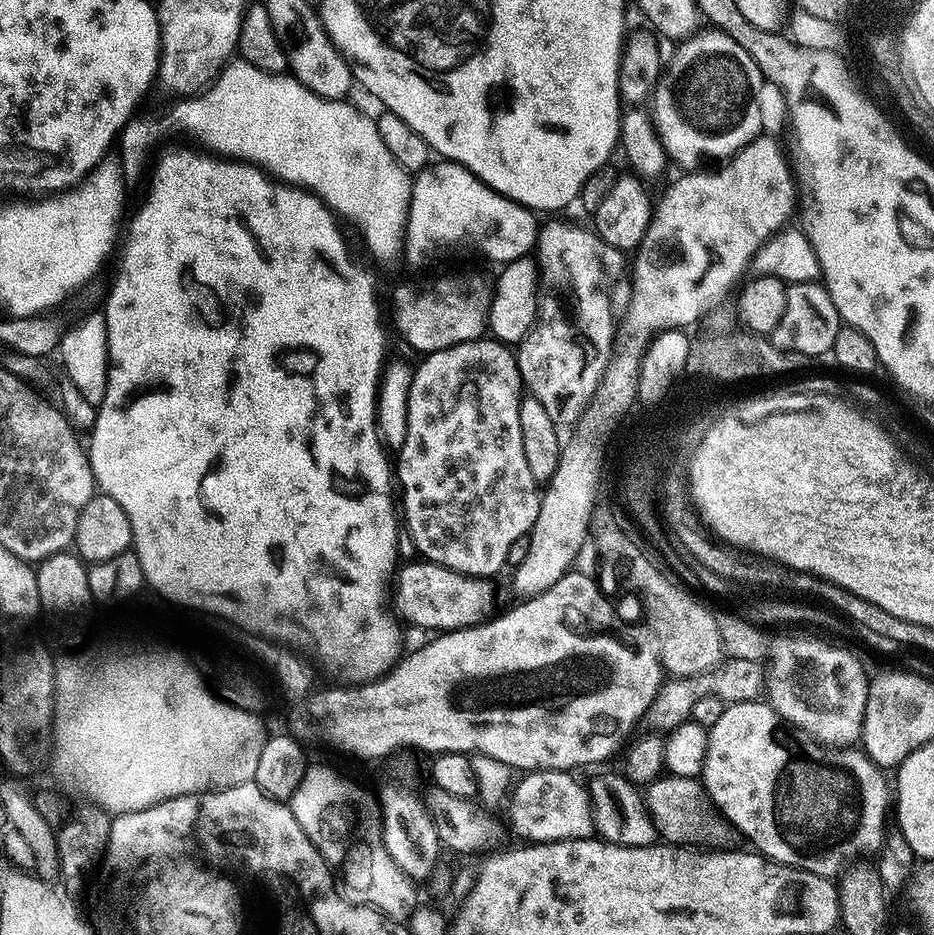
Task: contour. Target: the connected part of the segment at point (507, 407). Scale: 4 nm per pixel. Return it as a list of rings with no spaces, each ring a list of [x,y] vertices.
[[[475,338],[467,340],[449,348],[439,349],[437,352],[427,353],[420,365],[414,368],[412,381],[410,382],[408,396],[408,413],[406,414],[406,440],[405,444],[398,450],[400,456],[394,460],[394,476],[398,481],[398,492],[404,495],[404,508],[402,504],[402,524],[408,527],[408,536],[412,539],[412,544],[417,548],[419,555],[423,559],[433,563],[441,564],[444,568],[449,568],[455,572],[461,572],[464,576],[479,576],[481,578],[495,577],[495,572],[503,569],[508,564],[508,558],[502,558],[504,548],[502,548],[502,536],[498,536],[498,528],[488,528],[492,524],[492,516],[486,512],[484,514],[484,504],[490,500],[490,484],[494,478],[494,434],[484,434],[484,424],[478,424],[478,420],[519,420],[522,415],[520,409],[520,396],[522,392],[522,381],[520,371],[516,365],[516,353],[507,344],[500,343],[495,338]]]

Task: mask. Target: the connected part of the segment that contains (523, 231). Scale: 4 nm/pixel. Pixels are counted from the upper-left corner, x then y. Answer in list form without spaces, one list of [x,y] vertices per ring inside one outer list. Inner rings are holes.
[[[432,162],[429,163],[427,168],[422,169],[421,172],[415,173],[412,181],[412,201],[408,211],[408,227],[404,233],[403,251],[405,253],[408,252],[408,260],[412,264],[428,264],[431,260],[436,260],[439,256],[446,255],[447,252],[477,252],[478,255],[485,256],[488,260],[493,260],[496,266],[503,266],[512,260],[523,260],[533,251],[538,231],[538,220],[535,220],[532,216],[535,215],[525,208],[523,204],[515,204],[513,200],[507,200],[502,194],[495,192],[488,184],[483,184],[469,168],[464,168],[461,164],[453,164],[451,162]]]

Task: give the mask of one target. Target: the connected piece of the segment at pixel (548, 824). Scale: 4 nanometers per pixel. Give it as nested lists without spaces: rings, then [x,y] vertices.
[[[537,770],[534,772],[524,772],[521,775],[521,780],[517,779],[515,783],[511,785],[510,795],[506,800],[506,807],[508,806],[508,824],[512,827],[512,832],[516,836],[521,836],[521,841],[531,842],[533,844],[549,844],[550,842],[558,842],[559,840],[586,840],[593,835],[594,829],[592,826],[592,807],[590,806],[590,800],[588,798],[587,787],[583,783],[579,784],[575,780],[571,771],[565,770],[563,772],[553,772],[551,770]]]

